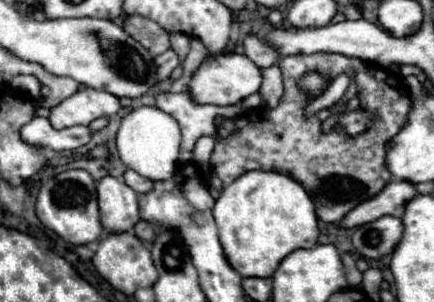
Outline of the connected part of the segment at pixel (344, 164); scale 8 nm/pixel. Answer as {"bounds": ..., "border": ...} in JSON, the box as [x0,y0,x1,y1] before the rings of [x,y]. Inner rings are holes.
{"bounds":[210,56,412,224],"border":[[[286,56],[280,60],[280,68],[284,76],[284,96],[278,108],[258,108],[244,118],[218,120],[216,148],[210,164],[224,184],[232,184],[248,170],[272,170],[286,174],[310,192],[320,220],[338,224],[350,210],[354,210],[360,202],[374,198],[392,180],[392,174],[386,168],[386,144],[406,126],[412,100],[400,76],[388,68],[374,68],[364,60],[350,60],[348,56]],[[310,70],[326,72],[330,78],[336,78],[340,72],[354,76],[360,104],[376,116],[374,128],[356,140],[348,140],[336,128],[322,134],[320,120],[316,116],[304,120],[304,106],[308,100],[298,90],[298,78]]]}

